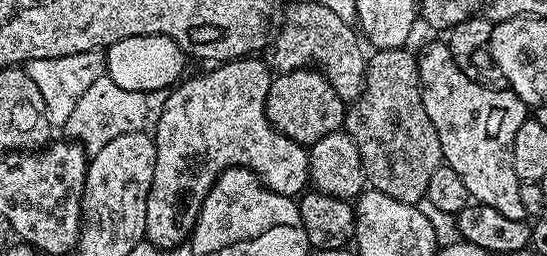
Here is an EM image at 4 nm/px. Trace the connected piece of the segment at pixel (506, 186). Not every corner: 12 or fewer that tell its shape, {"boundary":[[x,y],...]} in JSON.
{"boundary":[[446,41],[417,57],[444,163],[526,219],[513,140],[529,107],[474,82]]}

